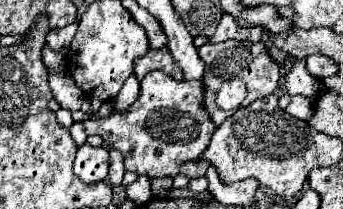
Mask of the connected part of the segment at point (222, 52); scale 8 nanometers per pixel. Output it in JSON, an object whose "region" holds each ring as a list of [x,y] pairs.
{"region":[[[230,39],[230,41],[222,41],[222,43],[204,43],[198,49],[198,55],[206,63],[206,69],[204,69],[206,109],[212,111],[210,117],[212,117],[214,125],[220,125],[226,117],[230,117],[236,111],[236,109],[222,109],[216,103],[216,93],[218,93],[218,89],[220,89],[220,85],[224,81],[240,79],[242,83],[246,83],[246,97],[244,97],[244,101],[238,107],[246,107],[252,101],[270,95],[270,91],[274,91],[276,85],[278,85],[278,79],[280,79],[280,63],[274,61],[274,59],[270,59],[270,53],[268,53],[264,41],[258,41],[258,43],[242,43],[242,41]]]}

